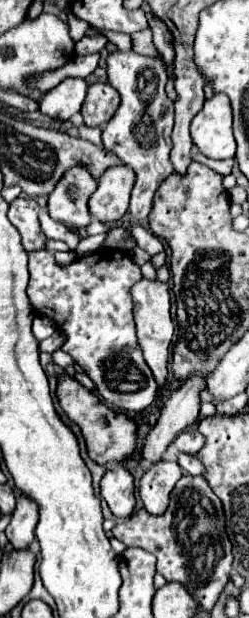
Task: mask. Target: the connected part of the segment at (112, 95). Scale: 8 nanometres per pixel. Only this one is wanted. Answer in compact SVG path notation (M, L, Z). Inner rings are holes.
M93 83L83 101L83 121L91 127L103 127L119 107L119 93L109 83Z

